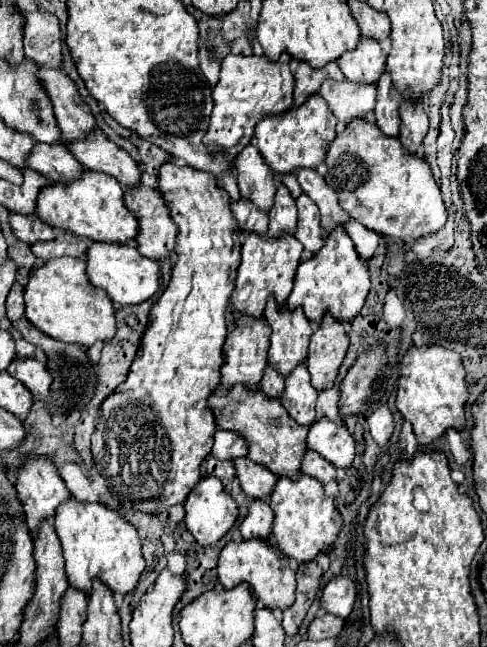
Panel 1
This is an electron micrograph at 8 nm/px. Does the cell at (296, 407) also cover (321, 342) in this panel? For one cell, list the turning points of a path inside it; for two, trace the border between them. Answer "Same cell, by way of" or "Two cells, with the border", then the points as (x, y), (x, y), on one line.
Two cells, with the border (305, 364), (311, 376), (312, 386), (319, 393)

